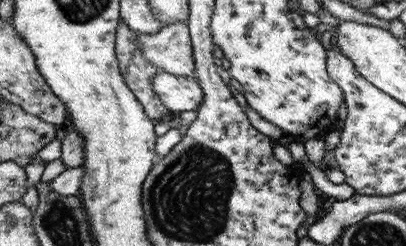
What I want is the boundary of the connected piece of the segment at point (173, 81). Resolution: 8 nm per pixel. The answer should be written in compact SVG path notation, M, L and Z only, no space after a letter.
M160 71L151 77L151 90L170 112L195 111L203 98L201 87L192 77Z

